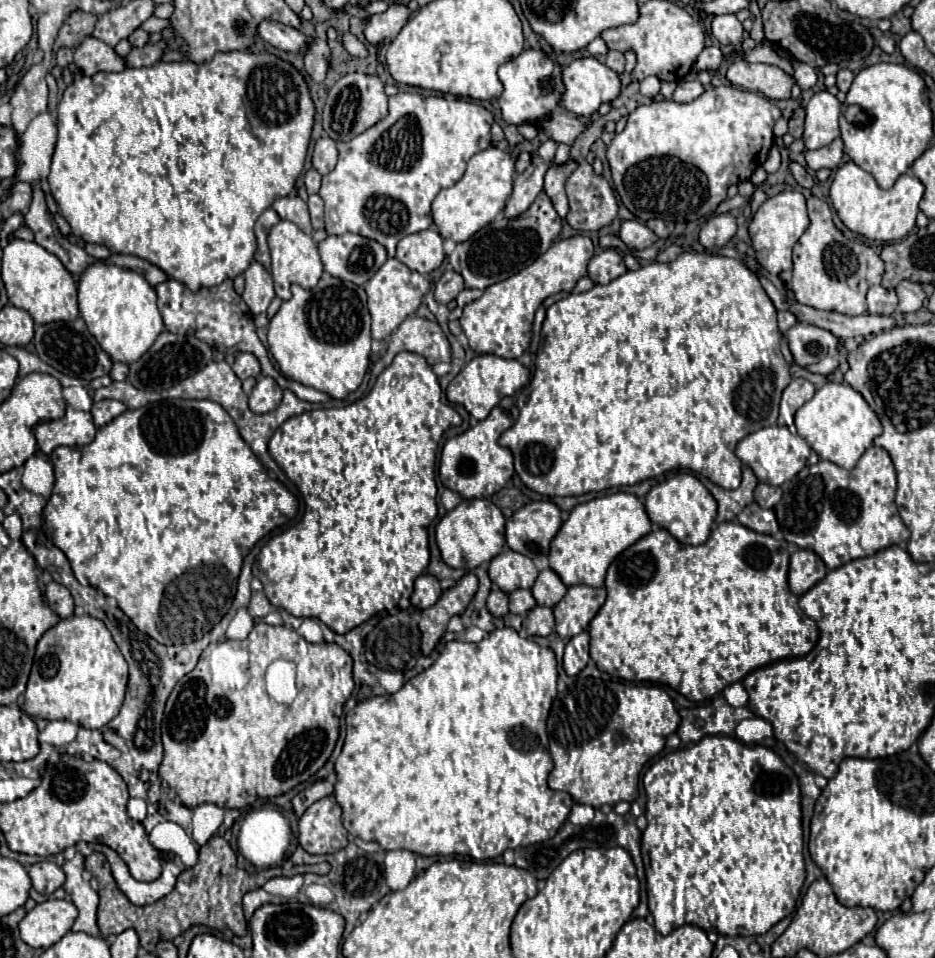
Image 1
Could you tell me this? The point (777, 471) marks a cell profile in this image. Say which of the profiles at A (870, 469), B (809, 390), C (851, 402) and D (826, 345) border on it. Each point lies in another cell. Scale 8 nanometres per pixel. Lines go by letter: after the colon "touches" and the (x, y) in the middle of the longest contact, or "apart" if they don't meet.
A: touches (794, 477)
B: touches (787, 427)
C: touches (805, 441)
D: apart

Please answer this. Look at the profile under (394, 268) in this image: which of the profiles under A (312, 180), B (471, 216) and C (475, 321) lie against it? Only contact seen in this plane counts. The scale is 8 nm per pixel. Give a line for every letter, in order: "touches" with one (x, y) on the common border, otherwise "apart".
A: apart
B: apart
C: apart

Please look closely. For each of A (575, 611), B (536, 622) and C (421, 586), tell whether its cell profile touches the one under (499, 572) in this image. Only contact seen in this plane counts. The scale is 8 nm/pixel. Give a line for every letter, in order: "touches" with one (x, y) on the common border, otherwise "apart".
A: apart
B: apart
C: apart

